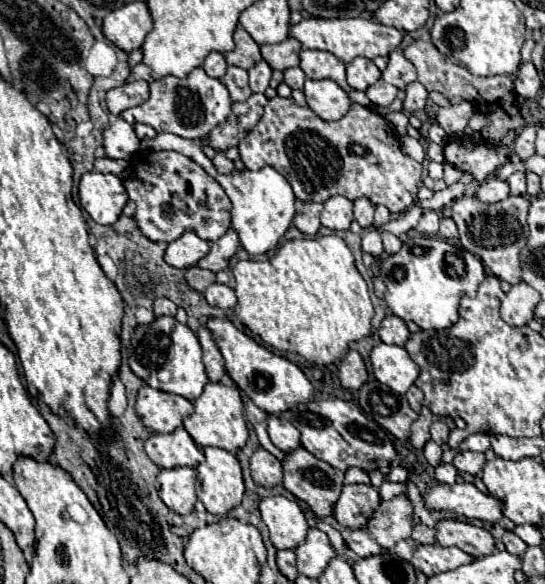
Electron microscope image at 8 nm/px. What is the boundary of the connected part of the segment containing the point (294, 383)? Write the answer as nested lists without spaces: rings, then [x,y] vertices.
[[[207,319],[205,327],[211,331],[215,345],[219,347],[221,355],[225,357],[225,369],[235,381],[237,387],[263,411],[269,415],[279,415],[287,409],[297,407],[299,403],[305,403],[313,395],[313,387],[303,375],[303,371],[287,361],[281,355],[271,353],[263,345],[257,345],[251,337],[247,337],[243,331],[239,331],[229,319]]]

